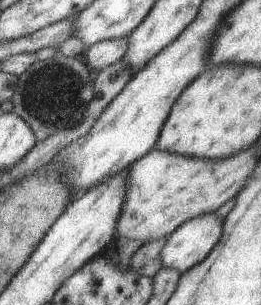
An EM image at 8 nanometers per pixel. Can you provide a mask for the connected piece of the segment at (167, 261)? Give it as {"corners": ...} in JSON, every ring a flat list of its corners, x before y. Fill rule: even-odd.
{"corners":[[215,212,184,221,166,237,161,250,162,267,183,273,198,264,219,241,222,223]]}

